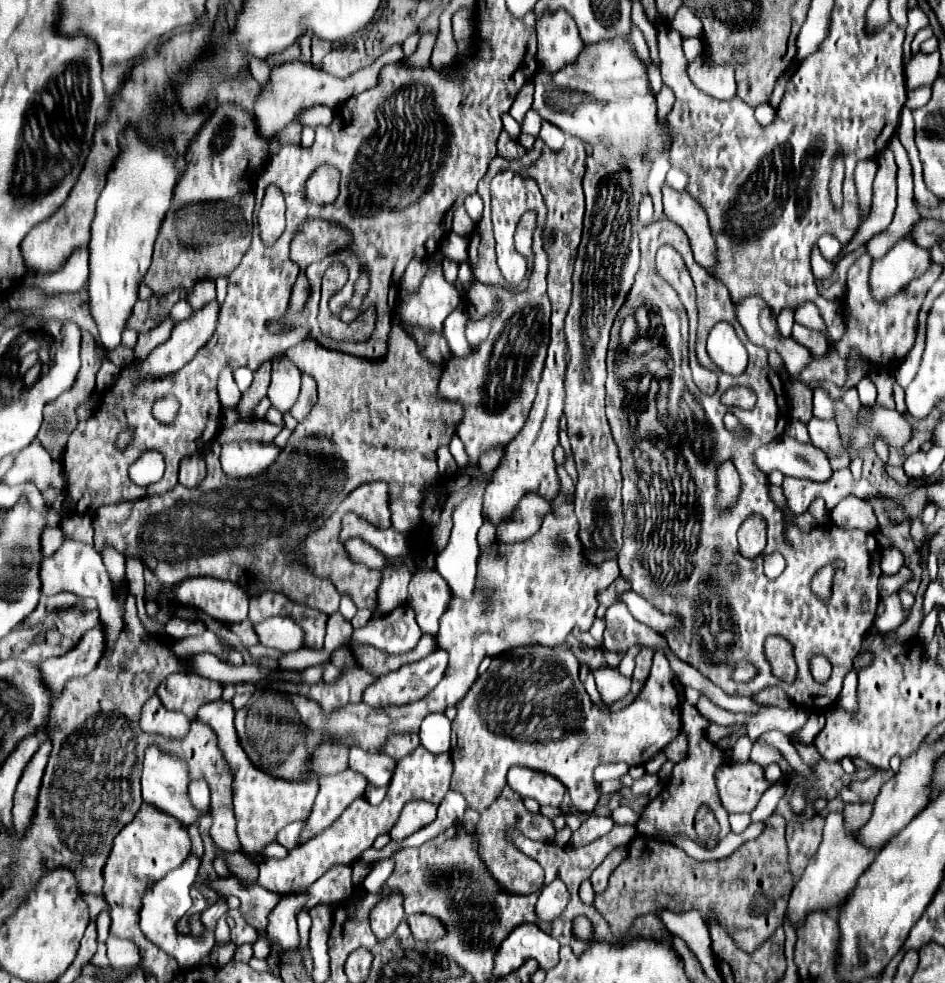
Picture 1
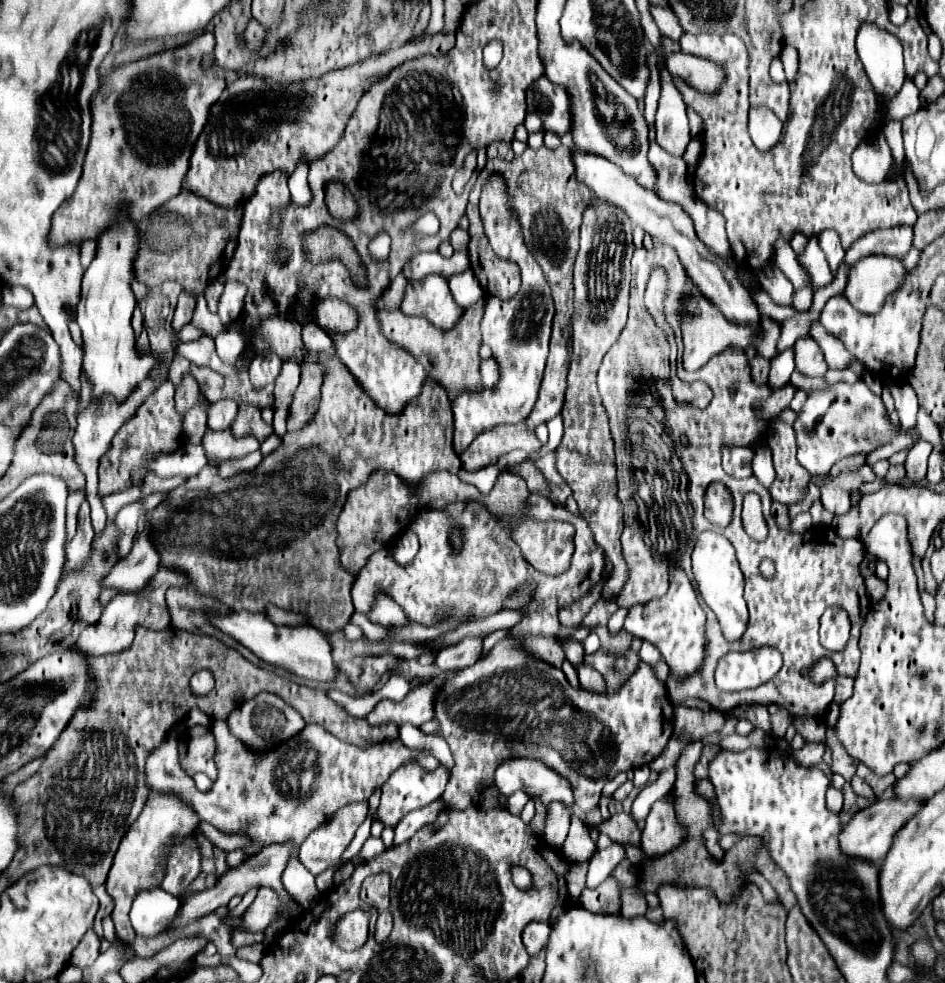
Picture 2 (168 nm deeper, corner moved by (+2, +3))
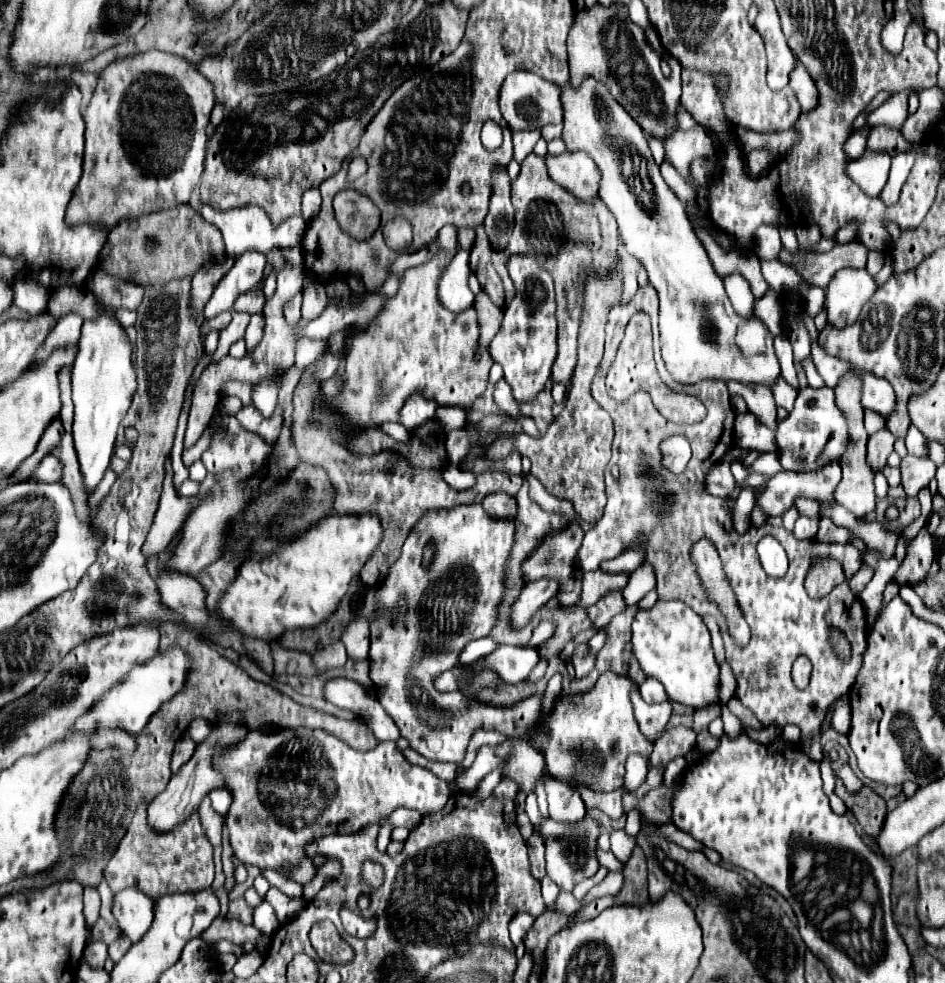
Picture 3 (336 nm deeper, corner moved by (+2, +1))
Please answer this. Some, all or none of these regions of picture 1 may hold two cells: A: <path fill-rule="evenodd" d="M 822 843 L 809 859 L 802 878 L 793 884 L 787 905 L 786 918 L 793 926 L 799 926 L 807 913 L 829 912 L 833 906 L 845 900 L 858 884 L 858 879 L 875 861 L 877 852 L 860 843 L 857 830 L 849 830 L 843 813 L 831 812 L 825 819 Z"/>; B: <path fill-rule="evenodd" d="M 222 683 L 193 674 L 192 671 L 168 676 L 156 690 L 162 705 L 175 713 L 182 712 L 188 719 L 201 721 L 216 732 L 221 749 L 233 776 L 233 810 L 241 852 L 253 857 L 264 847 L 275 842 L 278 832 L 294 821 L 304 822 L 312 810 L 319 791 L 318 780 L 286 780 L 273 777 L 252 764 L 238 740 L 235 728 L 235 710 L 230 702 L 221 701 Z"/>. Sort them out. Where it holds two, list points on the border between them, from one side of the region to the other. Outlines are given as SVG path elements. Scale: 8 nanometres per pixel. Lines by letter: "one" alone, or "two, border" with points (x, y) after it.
A: one
B: two, border (220, 700), (216, 699), (204, 704), (197, 711), (195, 717)

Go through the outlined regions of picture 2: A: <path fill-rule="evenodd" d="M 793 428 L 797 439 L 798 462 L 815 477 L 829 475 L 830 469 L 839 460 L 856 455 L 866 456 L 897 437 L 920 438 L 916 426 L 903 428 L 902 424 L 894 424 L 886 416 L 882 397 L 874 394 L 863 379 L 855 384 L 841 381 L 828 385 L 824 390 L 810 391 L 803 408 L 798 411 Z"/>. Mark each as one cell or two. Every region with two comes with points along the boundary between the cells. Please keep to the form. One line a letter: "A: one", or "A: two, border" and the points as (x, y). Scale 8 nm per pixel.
A: one

